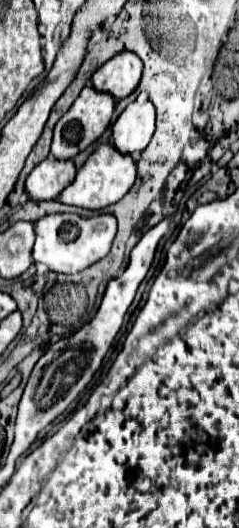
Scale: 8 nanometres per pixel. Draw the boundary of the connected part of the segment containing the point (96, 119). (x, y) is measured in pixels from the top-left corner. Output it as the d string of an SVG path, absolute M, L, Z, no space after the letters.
M86 84L84 90L80 92L80 96L70 106L70 110L54 126L54 138L52 138L52 150L50 150L52 156L56 160L72 160L78 152L88 148L94 140L98 140L104 134L104 130L110 124L112 112L114 112L114 98L110 94L94 90L90 84Z

